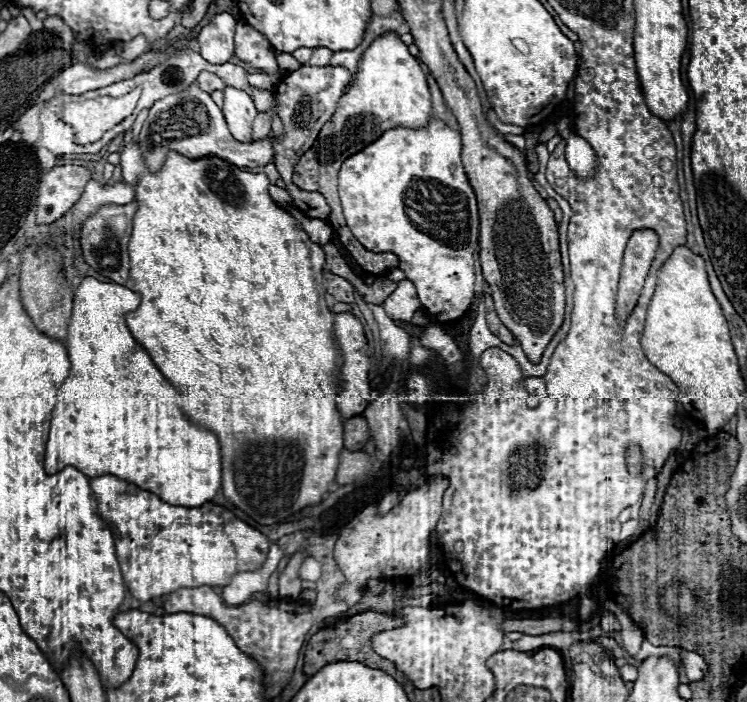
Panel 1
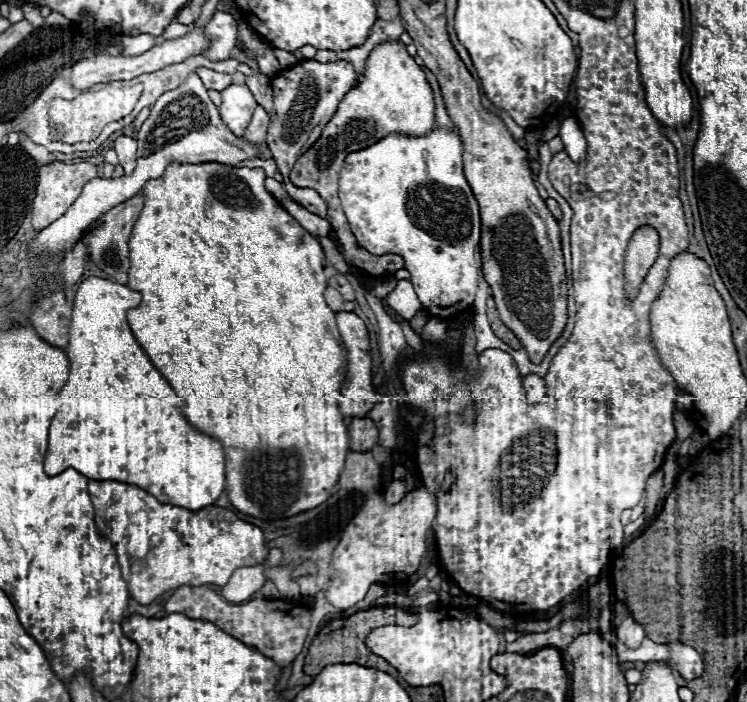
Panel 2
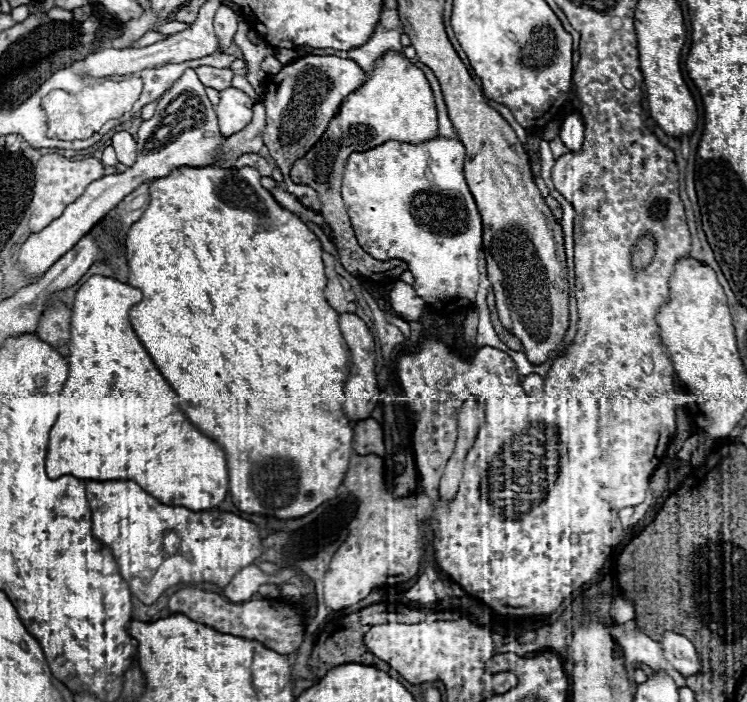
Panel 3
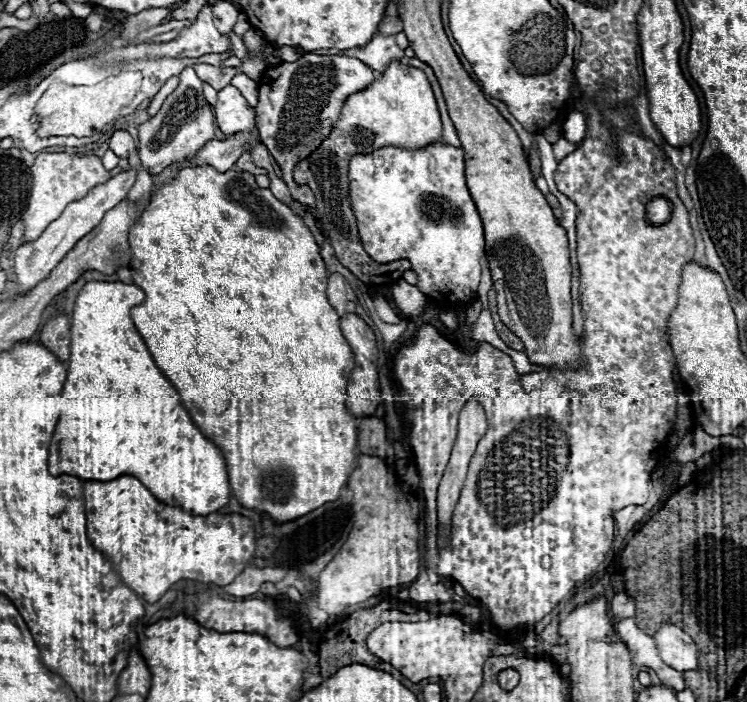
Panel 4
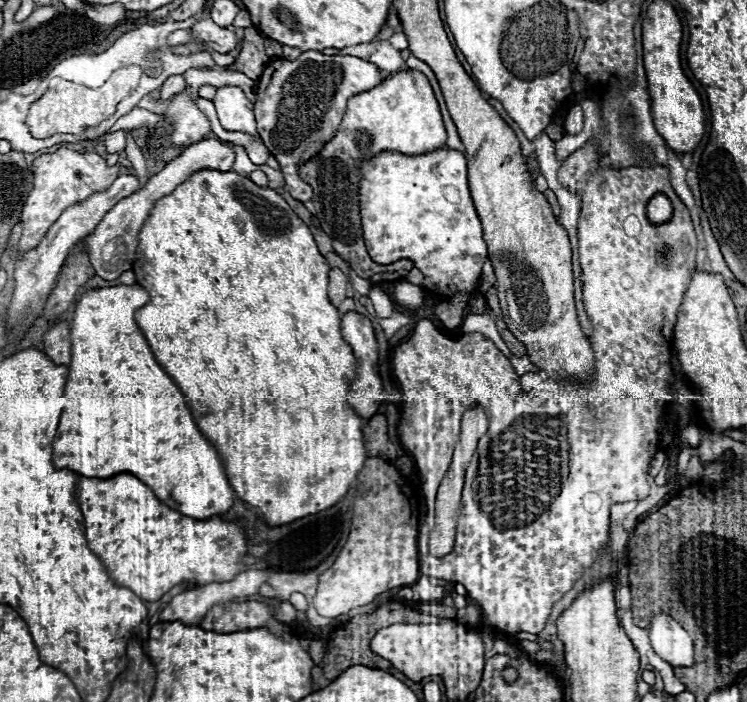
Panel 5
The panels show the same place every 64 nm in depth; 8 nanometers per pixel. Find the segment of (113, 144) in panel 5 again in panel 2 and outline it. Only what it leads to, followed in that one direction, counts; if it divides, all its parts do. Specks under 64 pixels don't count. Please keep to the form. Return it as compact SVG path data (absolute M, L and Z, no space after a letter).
M120 136L120 138L116 138L114 150L118 152L124 174L132 174L132 170L136 168L136 140L128 138L128 136Z

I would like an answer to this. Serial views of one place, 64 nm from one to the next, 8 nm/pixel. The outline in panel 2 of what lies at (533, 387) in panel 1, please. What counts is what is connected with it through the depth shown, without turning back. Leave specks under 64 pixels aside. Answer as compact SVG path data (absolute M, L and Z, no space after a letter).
M528 374L528 376L524 376L524 392L526 392L526 400L530 404L542 402L544 394L548 394L546 382L540 376L536 376L536 374Z

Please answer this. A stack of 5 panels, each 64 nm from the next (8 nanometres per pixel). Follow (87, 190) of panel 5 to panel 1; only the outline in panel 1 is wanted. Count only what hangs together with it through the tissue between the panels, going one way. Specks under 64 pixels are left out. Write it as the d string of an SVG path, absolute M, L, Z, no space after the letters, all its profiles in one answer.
M54 166L42 174L38 188L38 224L52 224L62 218L84 192L90 180L90 170L84 166Z

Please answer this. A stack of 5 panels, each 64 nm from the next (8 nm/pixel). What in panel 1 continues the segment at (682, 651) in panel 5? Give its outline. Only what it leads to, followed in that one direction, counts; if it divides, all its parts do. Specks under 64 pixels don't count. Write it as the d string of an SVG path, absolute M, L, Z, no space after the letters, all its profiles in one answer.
M686 652L684 658L682 658L682 664L684 664L686 676L690 678L690 682L696 682L696 680L704 678L706 672L708 672L708 664L702 660L702 656L698 656L694 652Z

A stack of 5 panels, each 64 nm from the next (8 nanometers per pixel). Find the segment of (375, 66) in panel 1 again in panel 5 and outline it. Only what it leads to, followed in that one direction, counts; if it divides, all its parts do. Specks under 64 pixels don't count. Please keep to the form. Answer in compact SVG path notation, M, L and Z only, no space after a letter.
M398 70L392 72L382 84L368 92L356 94L348 100L342 124L336 136L306 164L300 166L300 178L306 180L314 190L316 216L322 220L322 230L332 238L334 252L350 264L350 268L366 280L402 280L414 264L406 258L382 266L374 262L366 252L362 240L360 212L358 212L358 162L372 158L382 150L396 150L402 154L424 154L442 148L446 142L446 130L442 124L442 114L428 78L418 70Z

